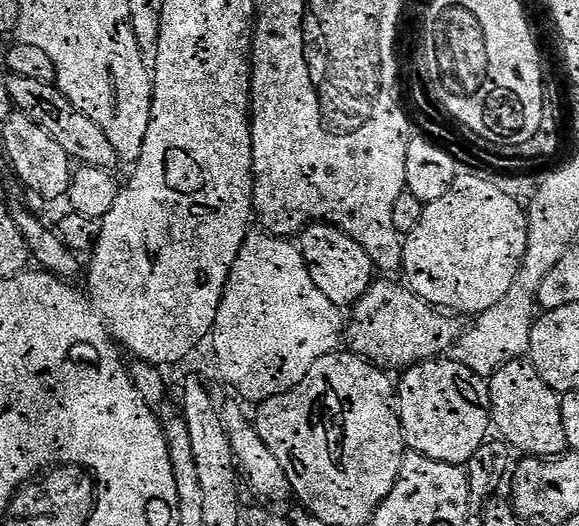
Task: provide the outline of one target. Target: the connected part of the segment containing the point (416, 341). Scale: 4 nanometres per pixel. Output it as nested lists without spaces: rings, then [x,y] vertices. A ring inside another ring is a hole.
[[[390,278],[372,282],[358,296],[355,312],[349,315],[347,335],[351,338],[350,350],[363,356],[376,367],[406,369],[430,356],[439,343],[439,330],[443,319],[438,310],[419,298],[410,287],[402,282],[390,283]]]

